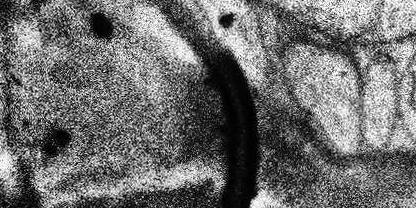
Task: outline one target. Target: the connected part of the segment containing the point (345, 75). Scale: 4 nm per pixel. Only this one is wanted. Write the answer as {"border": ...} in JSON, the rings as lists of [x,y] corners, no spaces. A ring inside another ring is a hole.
{"border":[[[317,43],[288,44],[290,55],[288,59],[289,79],[293,79],[293,87],[297,98],[300,99],[300,112],[311,124],[312,130],[319,136],[320,142],[329,149],[334,156],[352,159],[362,150],[359,137],[359,93],[361,92],[361,72],[358,64],[353,64],[341,51],[333,47],[320,47]]]}

